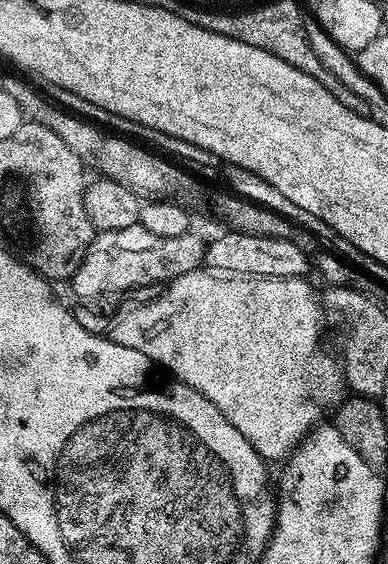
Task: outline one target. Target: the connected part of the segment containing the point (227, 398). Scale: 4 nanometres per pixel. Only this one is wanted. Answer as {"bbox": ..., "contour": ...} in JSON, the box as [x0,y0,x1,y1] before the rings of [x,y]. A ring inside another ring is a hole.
{"bbox":[110,268,346,463],"contour":[[[201,268],[194,272],[186,272],[186,276],[178,276],[173,282],[167,283],[159,291],[157,298],[152,298],[149,302],[144,302],[141,306],[136,306],[133,310],[128,310],[117,322],[113,321],[110,326],[110,337],[118,344],[126,348],[135,348],[137,352],[142,352],[151,362],[156,363],[161,371],[167,372],[177,382],[186,384],[194,392],[200,392],[250,440],[254,452],[258,452],[265,463],[283,463],[289,453],[299,446],[301,440],[306,435],[312,433],[313,429],[325,421],[339,407],[346,398],[346,383],[340,369],[340,363],[335,357],[332,358],[320,347],[320,329],[326,326],[326,314],[322,309],[321,299],[318,294],[312,291],[312,286],[308,283],[307,277],[303,278],[246,278],[243,276],[225,276],[219,272],[213,272],[207,268]]]}

